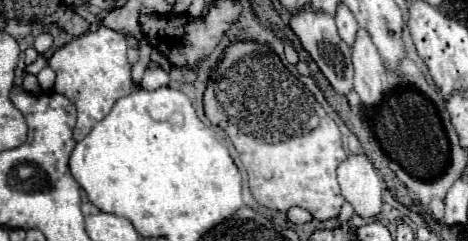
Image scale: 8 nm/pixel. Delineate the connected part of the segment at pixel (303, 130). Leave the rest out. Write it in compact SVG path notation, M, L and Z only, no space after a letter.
M238 40L224 50L222 60L206 82L204 112L212 124L220 126L230 136L248 172L250 192L258 204L280 212L286 212L290 206L300 206L318 220L328 220L340 214L344 198L336 180L336 168L348 156L342 150L340 130L318 104L314 94L290 74L268 44Z

